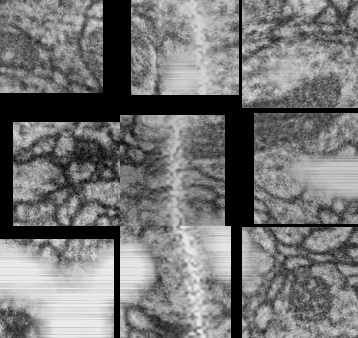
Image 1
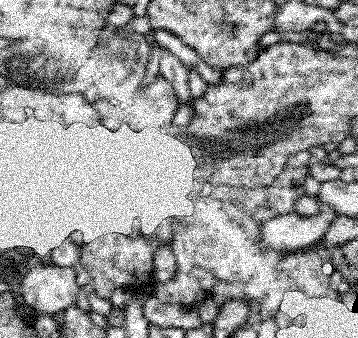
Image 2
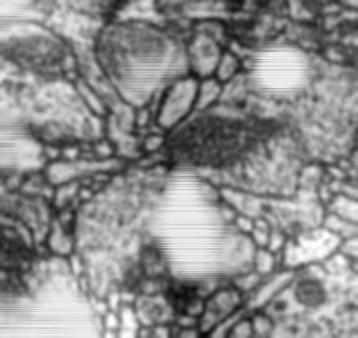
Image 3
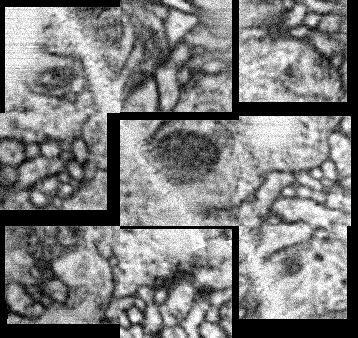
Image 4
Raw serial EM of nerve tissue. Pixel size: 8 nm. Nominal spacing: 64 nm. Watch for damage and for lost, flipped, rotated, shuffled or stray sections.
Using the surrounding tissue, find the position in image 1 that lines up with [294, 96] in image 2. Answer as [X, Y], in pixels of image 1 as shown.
[310, 82]

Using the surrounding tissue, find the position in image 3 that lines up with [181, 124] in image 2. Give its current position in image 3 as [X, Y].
[196, 111]

